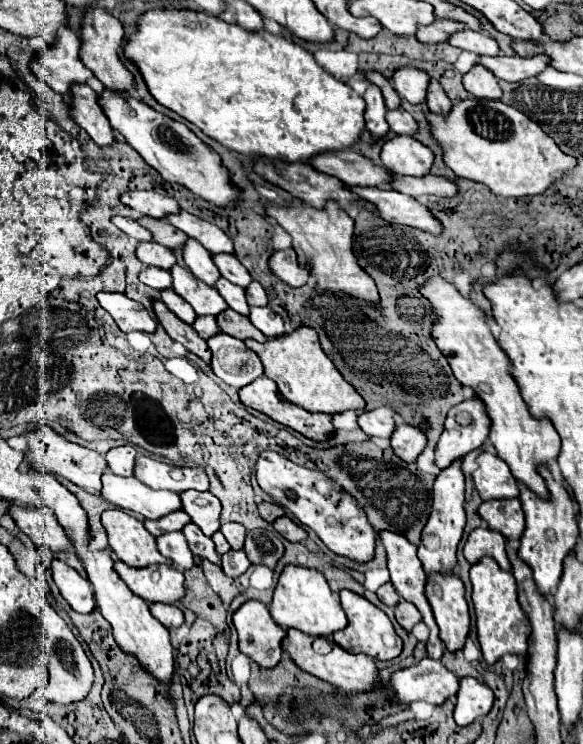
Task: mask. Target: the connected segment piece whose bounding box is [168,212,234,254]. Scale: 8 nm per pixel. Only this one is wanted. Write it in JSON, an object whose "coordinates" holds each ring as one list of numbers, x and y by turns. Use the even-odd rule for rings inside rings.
{"coordinates":[[188,212,172,214,168,216,168,222,182,230,186,236,198,240,210,254,234,254,232,240,212,222,206,222]]}

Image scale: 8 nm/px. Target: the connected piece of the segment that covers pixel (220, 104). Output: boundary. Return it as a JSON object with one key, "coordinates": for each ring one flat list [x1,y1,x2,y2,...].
{"coordinates":[[172,6,170,8,152,8,136,20,136,30,126,40,124,56,140,70,140,74,148,86,148,92,156,98,158,104,176,112,184,120,192,122,194,126,198,126,204,134,208,134,222,146,226,146,238,154,244,154,244,156,258,154,258,156,266,156,266,158,278,158,282,162,306,162,320,152,350,148,364,130,364,108,366,108,364,98,360,94,356,94,348,84,344,84,342,80,328,74,322,66,318,66,314,56,308,50,304,50,300,44,294,44,292,40,288,40,282,34,270,34,266,30,248,32,248,30,240,28,238,24,224,22,218,16,208,16,206,12,194,12,194,10,186,10,186,8,172,8]]}

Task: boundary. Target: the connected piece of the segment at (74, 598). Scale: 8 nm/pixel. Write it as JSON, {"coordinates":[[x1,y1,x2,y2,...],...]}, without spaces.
{"coordinates":[[54,560,52,572,60,594,76,612,90,614,96,608,92,584,86,578,82,578,74,568,64,564,62,560]]}

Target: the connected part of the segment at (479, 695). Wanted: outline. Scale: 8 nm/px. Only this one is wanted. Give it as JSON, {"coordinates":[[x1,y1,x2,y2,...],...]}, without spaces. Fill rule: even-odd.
{"coordinates":[[462,678,460,690,456,694,456,708,454,708,454,720,460,726,468,726,474,720,486,716,492,708,494,694,492,690,476,680,476,678]]}

